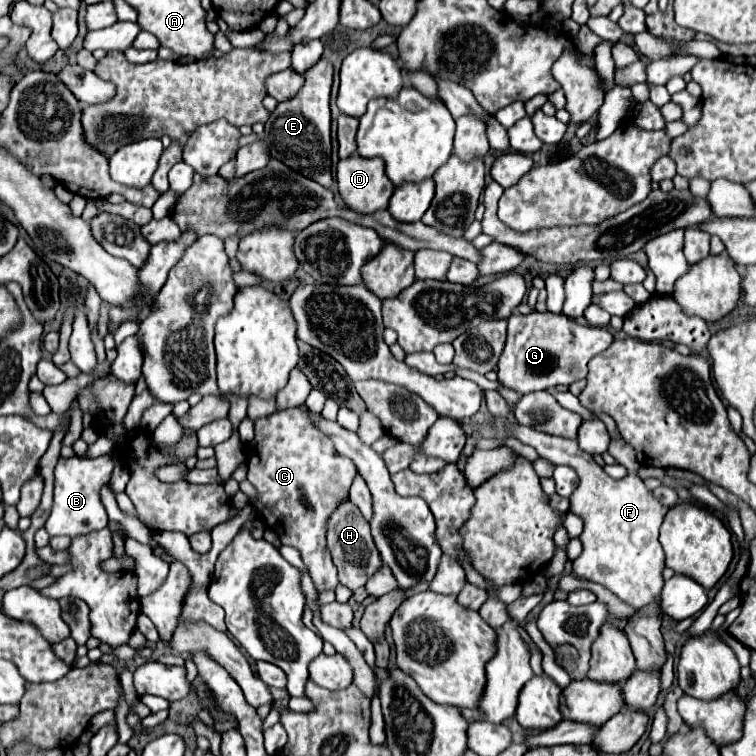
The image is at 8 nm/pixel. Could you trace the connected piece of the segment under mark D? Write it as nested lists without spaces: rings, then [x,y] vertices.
[[[352,154],[336,168],[336,182],[344,204],[360,214],[388,208],[394,184],[386,178],[382,158],[362,158]]]

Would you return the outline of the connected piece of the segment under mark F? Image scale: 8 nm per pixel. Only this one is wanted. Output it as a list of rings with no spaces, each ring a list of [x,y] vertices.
[[[518,422],[508,426],[508,436],[532,446],[552,464],[566,464],[578,472],[580,484],[570,496],[570,512],[584,520],[584,532],[580,534],[584,550],[572,562],[574,574],[582,580],[602,584],[636,610],[658,600],[664,586],[664,550],[658,542],[658,528],[668,508],[658,504],[640,480],[638,472],[628,472],[626,478],[612,480],[590,454],[578,450],[576,440],[544,434]]]

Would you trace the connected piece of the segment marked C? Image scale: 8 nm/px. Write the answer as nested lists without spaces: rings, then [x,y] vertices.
[[[300,406],[258,418],[254,426],[256,436],[248,444],[248,480],[258,490],[258,498],[252,504],[260,520],[280,536],[280,542],[300,552],[318,594],[336,590],[340,582],[326,550],[326,518],[348,496],[356,466],[336,452],[330,438],[312,424],[310,414]]]

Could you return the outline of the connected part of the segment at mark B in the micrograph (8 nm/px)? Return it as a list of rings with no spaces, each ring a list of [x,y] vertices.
[[[72,456],[58,460],[54,470],[54,506],[44,526],[50,536],[76,538],[78,534],[86,534],[86,530],[100,530],[108,524],[108,514],[100,500],[100,490],[110,480],[112,468],[114,464],[110,456],[100,458]]]

